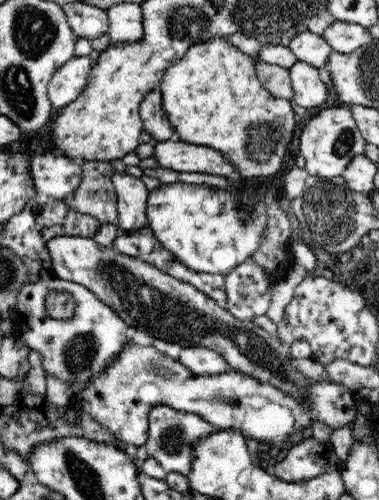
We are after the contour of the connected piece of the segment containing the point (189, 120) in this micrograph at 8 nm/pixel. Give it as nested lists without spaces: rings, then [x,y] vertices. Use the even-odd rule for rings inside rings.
[[[214,37],[208,39],[208,41],[202,43],[192,43],[190,47],[185,51],[182,59],[173,63],[168,70],[164,72],[162,81],[159,83],[157,89],[160,90],[160,95],[163,101],[163,108],[168,118],[168,121],[176,129],[176,133],[180,139],[184,142],[192,143],[194,145],[201,145],[206,147],[212,147],[212,149],[218,149],[220,153],[224,153],[224,157],[231,161],[235,168],[236,173],[242,177],[268,177],[268,175],[274,175],[280,171],[282,167],[282,161],[284,161],[284,155],[288,151],[288,145],[292,141],[292,135],[294,135],[294,111],[290,106],[290,102],[286,99],[276,98],[270,91],[264,88],[264,85],[258,79],[258,74],[256,74],[256,65],[258,65],[259,59],[252,57],[243,51],[240,51],[237,47],[234,47],[228,40],[227,37]]]

